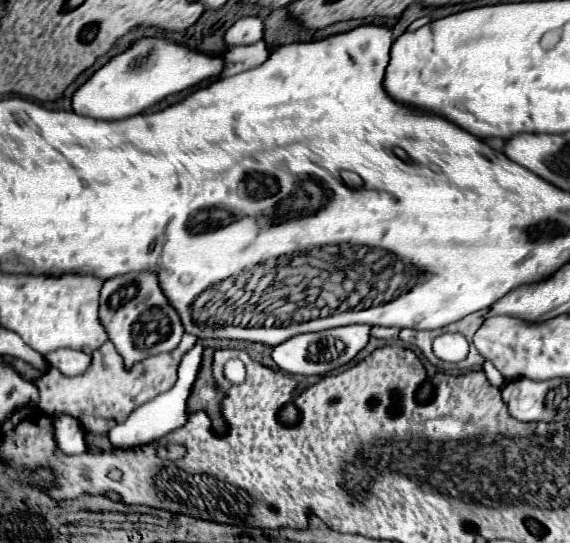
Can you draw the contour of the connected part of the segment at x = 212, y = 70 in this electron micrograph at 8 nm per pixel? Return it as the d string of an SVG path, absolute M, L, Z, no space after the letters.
M143 36L135 40L127 50L113 56L105 66L93 72L83 86L79 86L71 98L71 108L79 116L97 120L121 120L141 114L171 94L179 94L197 86L203 80L221 76L223 58L201 50L187 48L169 38Z

